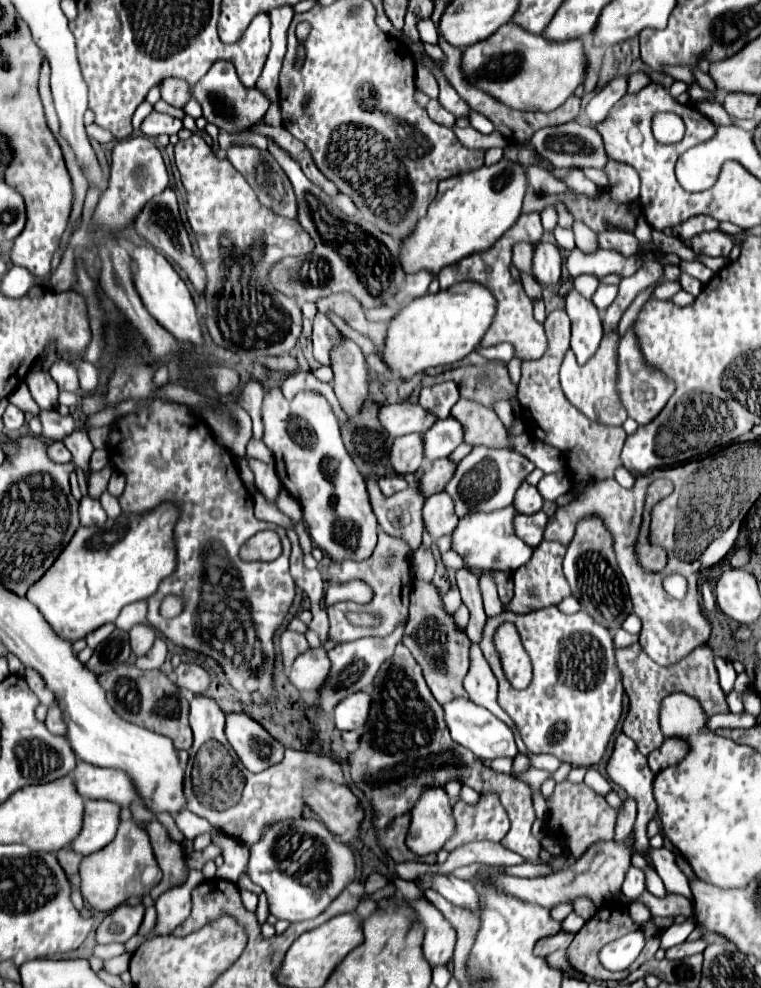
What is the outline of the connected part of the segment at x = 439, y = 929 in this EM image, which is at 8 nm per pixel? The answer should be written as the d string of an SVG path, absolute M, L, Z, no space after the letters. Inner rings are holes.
M426 898L408 900L414 914L418 914L418 922L424 926L424 956L430 966L448 964L456 944L456 930L452 924L442 916L442 912L428 902Z

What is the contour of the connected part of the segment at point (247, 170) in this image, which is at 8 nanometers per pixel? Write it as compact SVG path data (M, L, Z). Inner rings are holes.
M234 146L234 148L228 150L228 160L246 178L246 182L256 192L262 206L270 208L272 212L276 212L284 218L292 218L292 220L298 218L298 204L296 204L294 188L292 188L288 176L284 174L284 170L280 168L280 164L274 160L274 156L268 150L260 152L256 148L238 148L238 146Z

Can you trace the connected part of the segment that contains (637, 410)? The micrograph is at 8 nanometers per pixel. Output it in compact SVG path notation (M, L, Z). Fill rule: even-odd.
M628 330L626 336L622 338L620 346L618 346L618 396L622 398L622 406L626 408L628 416L634 418L640 426L650 424L660 410L666 406L668 398L674 392L674 384L670 380L666 380L660 372L656 370L648 370L642 362L640 362L640 354L638 354L638 346L634 346L634 334Z

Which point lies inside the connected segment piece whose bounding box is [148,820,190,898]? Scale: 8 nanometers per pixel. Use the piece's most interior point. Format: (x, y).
(171, 859)

